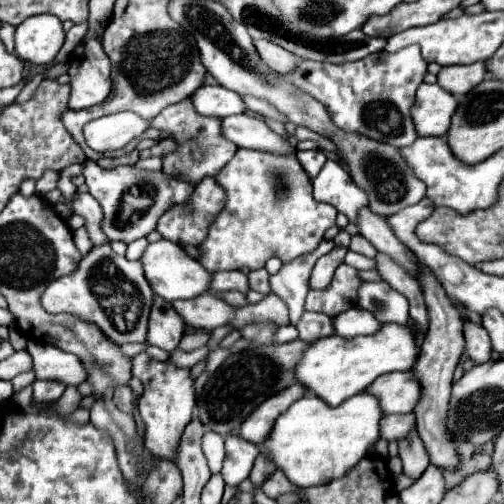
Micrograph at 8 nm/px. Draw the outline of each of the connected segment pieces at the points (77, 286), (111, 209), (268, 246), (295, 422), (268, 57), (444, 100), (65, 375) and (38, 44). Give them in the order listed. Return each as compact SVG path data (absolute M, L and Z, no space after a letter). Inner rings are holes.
M111 244L93 246L85 254L75 272L57 278L43 292L43 306L51 312L69 312L83 322L97 326L111 342L123 346L145 342L149 310L153 306L153 290L143 278L139 262L129 262L111 250Z
M93 160L85 162L83 176L87 180L89 192L103 210L101 220L103 234L109 240L123 240L127 244L153 232L161 214L167 212L167 208L171 208L171 204L175 202L187 202L187 198L191 198L191 190L195 188L187 186L187 182L175 182L175 178L167 178L167 174L163 172L137 170L135 166L119 166L115 170L103 170Z
M239 148L231 162L213 178L225 190L227 202L209 226L205 242L197 246L201 252L197 260L209 272L263 268L273 256L287 264L313 252L323 240L325 230L335 226L335 206L315 202L311 178L295 154L279 156L263 150Z
M369 392L357 394L335 408L327 406L319 396L309 394L277 418L269 440L261 448L295 486L321 486L345 476L369 454L369 448L381 438L379 422L383 416L379 398Z
M255 40L253 44L255 44L255 50L257 50L259 58L261 58L271 70L275 70L275 72L279 72L279 74L287 74L287 72L289 72L291 68L295 68L297 62L299 62L291 52L283 50L281 46L275 46L273 42Z
M421 84L411 110L419 136L445 136L455 110L457 100L453 94L439 84Z
M29 340L27 352L33 360L33 372L39 380L59 380L75 386L87 380L87 370L75 354L63 352L57 346L39 340Z
M31 16L17 26L15 54L31 64L53 62L65 42L65 30L57 16Z

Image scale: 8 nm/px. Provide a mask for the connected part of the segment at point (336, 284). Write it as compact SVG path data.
M341 264L335 272L335 278L329 288L325 290L311 290L307 294L305 310L309 312L323 312L327 316L335 316L341 310L349 310L351 306L357 306L357 290L361 286L361 280L357 276L357 270Z

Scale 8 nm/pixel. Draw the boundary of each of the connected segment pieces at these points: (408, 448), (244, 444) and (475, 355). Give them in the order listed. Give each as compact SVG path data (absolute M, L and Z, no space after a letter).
M415 432L399 442L399 456L403 460L403 474L413 480L417 480L429 466L429 454Z
M237 434L225 436L225 460L223 460L223 480L229 486L239 486L251 472L253 462L259 454L259 446L243 440Z
M475 322L463 324L465 334L465 354L473 358L477 364L483 364L491 358L491 342L487 338L487 330Z

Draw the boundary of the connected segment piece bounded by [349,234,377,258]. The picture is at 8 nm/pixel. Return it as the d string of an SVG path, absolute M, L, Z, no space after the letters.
M359 234L351 236L349 250L359 252L359 254L363 254L363 256L367 256L367 258L373 258L373 256L377 254L377 250L375 250L363 236L359 236Z

